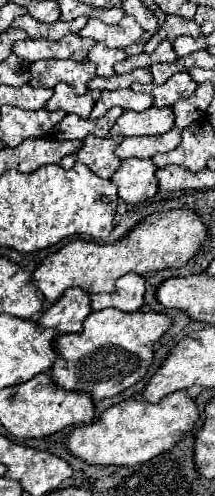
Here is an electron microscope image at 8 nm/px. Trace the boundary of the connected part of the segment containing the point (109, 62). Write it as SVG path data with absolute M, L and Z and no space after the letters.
M95 43L91 47L87 59L97 65L97 75L99 77L111 77L115 73L113 65L119 63L119 61L125 61L127 55L125 55L123 49L111 49L105 43Z

